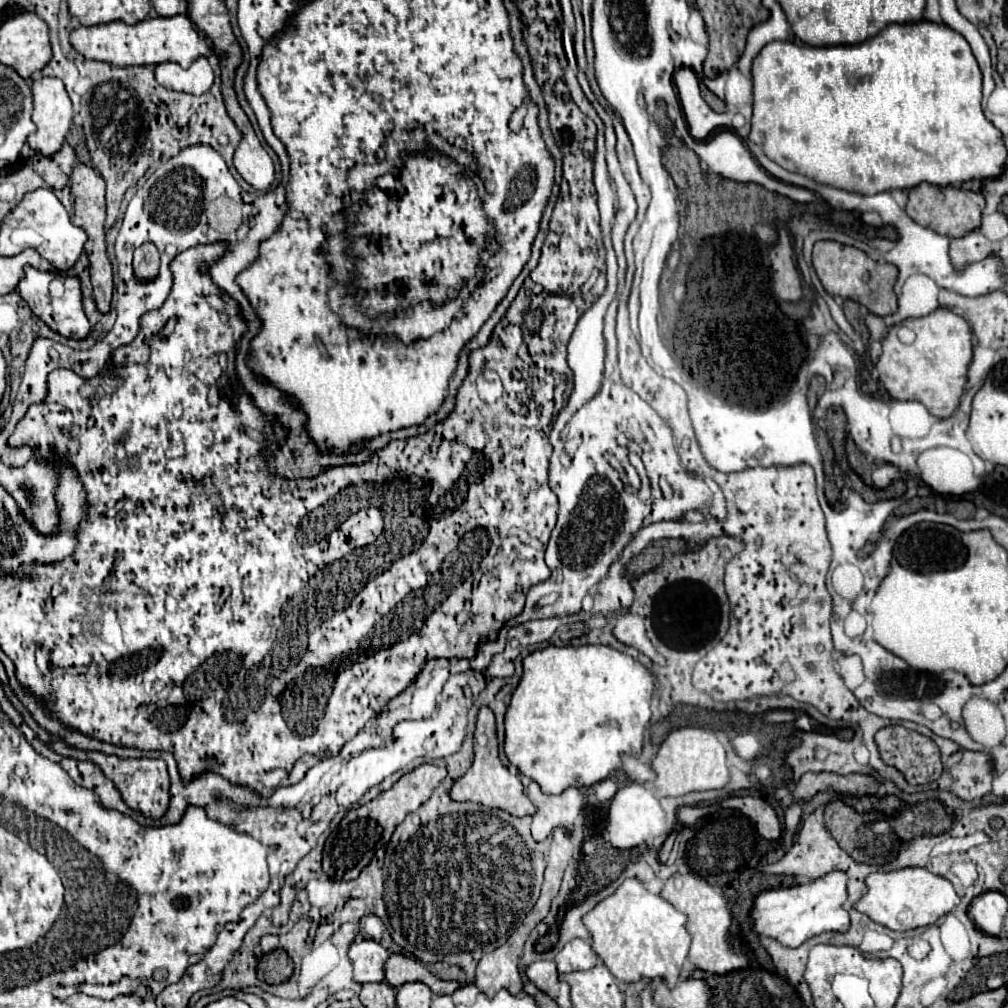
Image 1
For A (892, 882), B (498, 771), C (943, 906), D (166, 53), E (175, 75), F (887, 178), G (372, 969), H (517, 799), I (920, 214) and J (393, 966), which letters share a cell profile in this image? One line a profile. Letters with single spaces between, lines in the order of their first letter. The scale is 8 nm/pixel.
A C
B H
D
E
F
G
I
J

